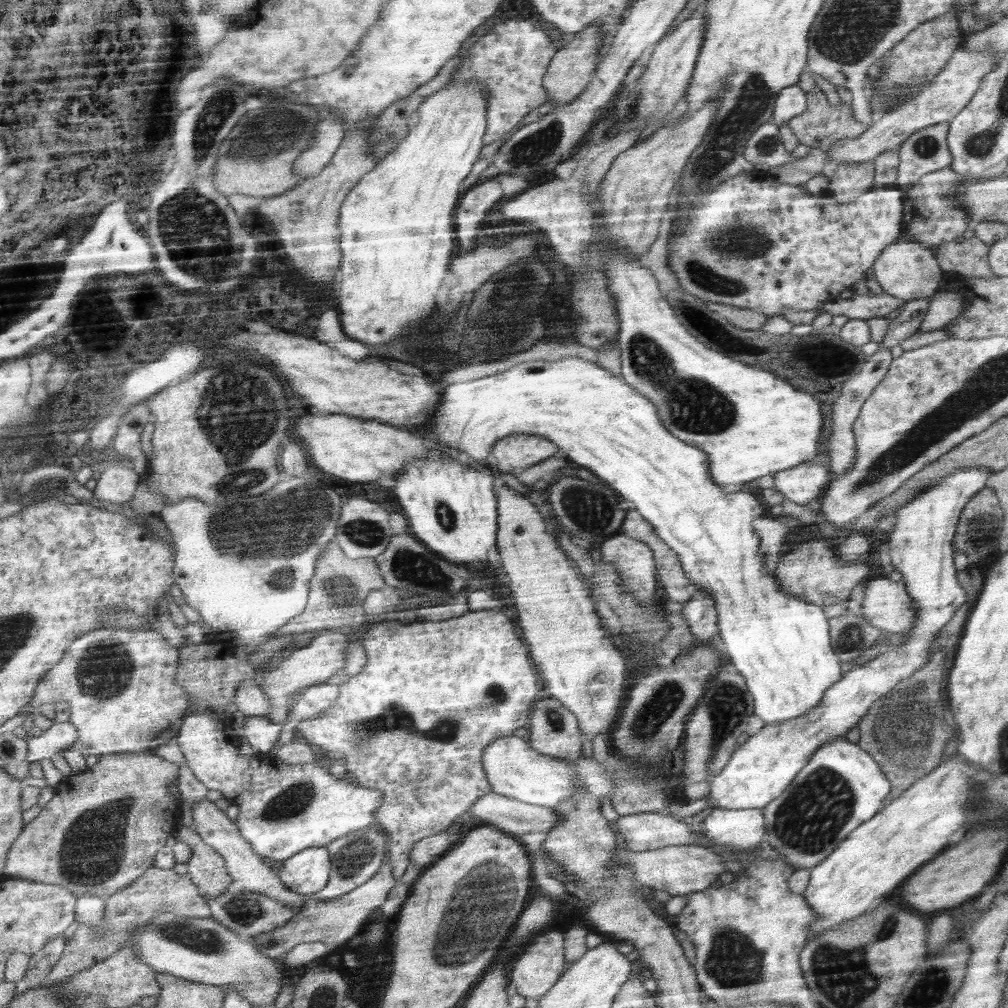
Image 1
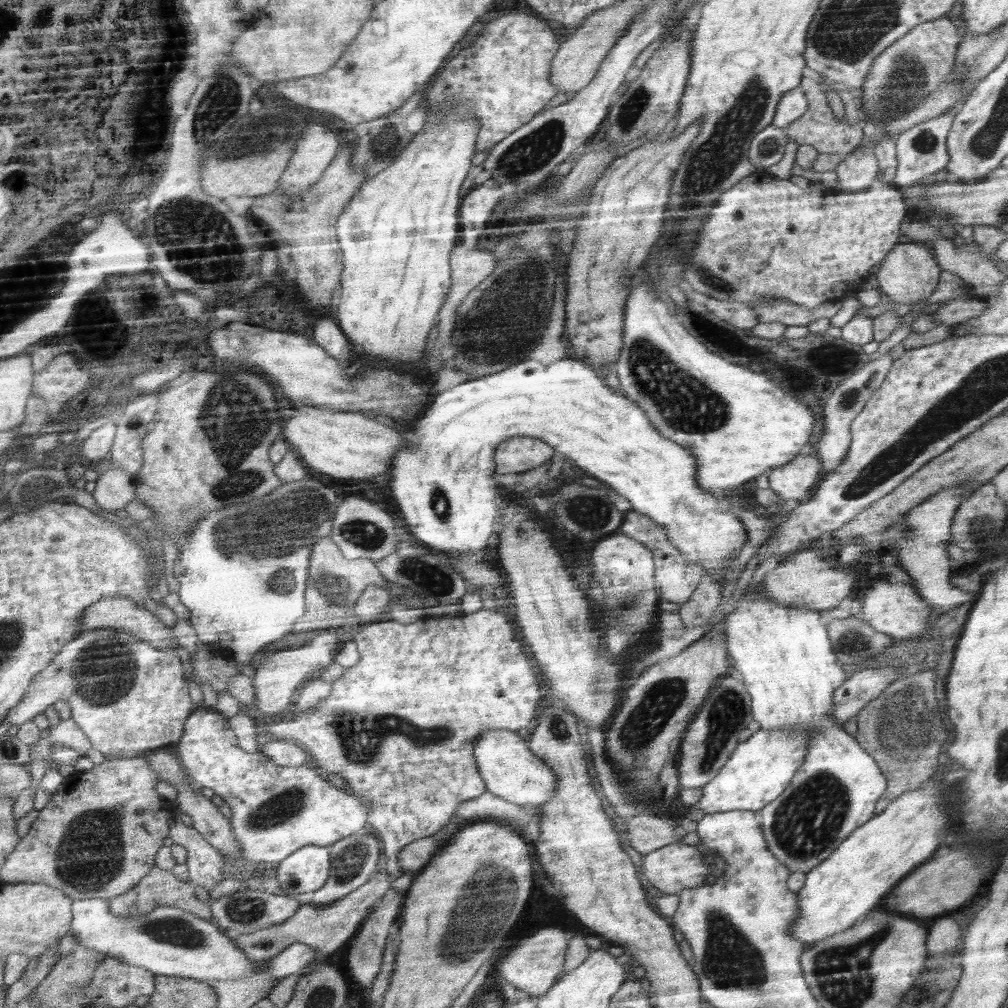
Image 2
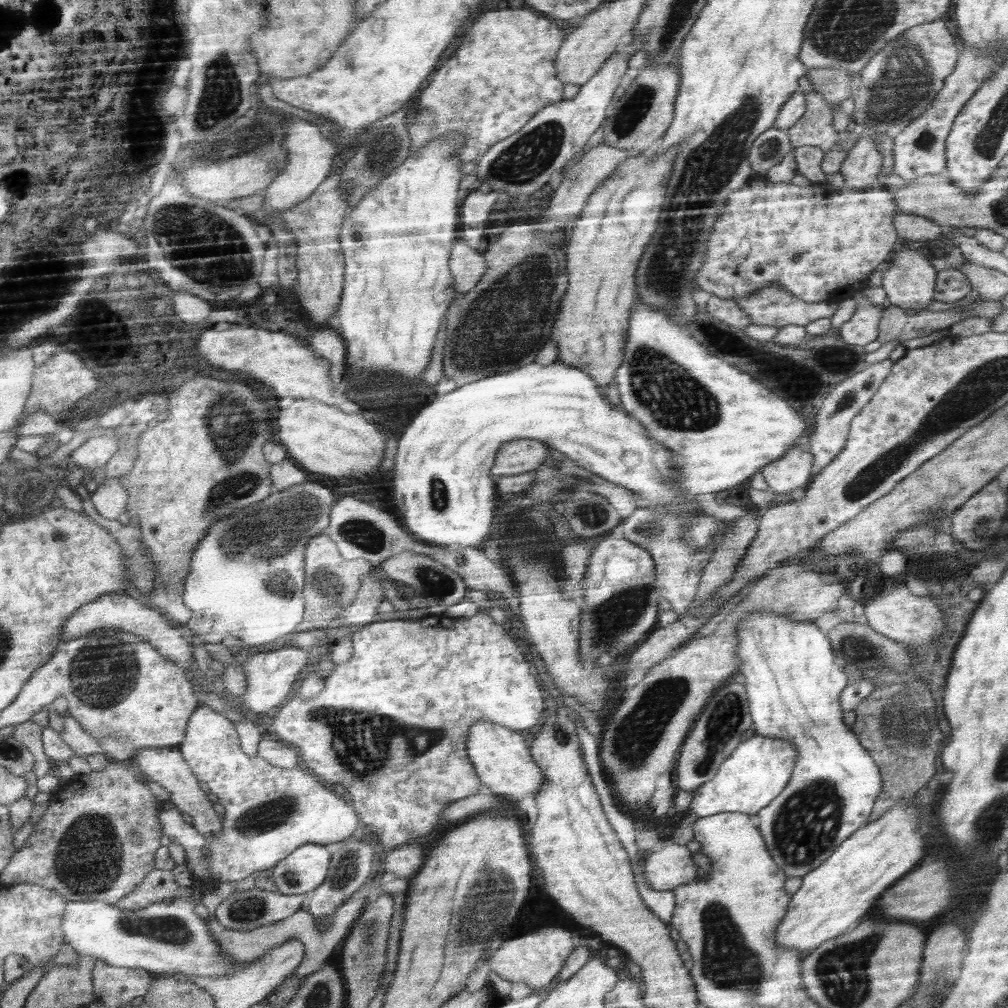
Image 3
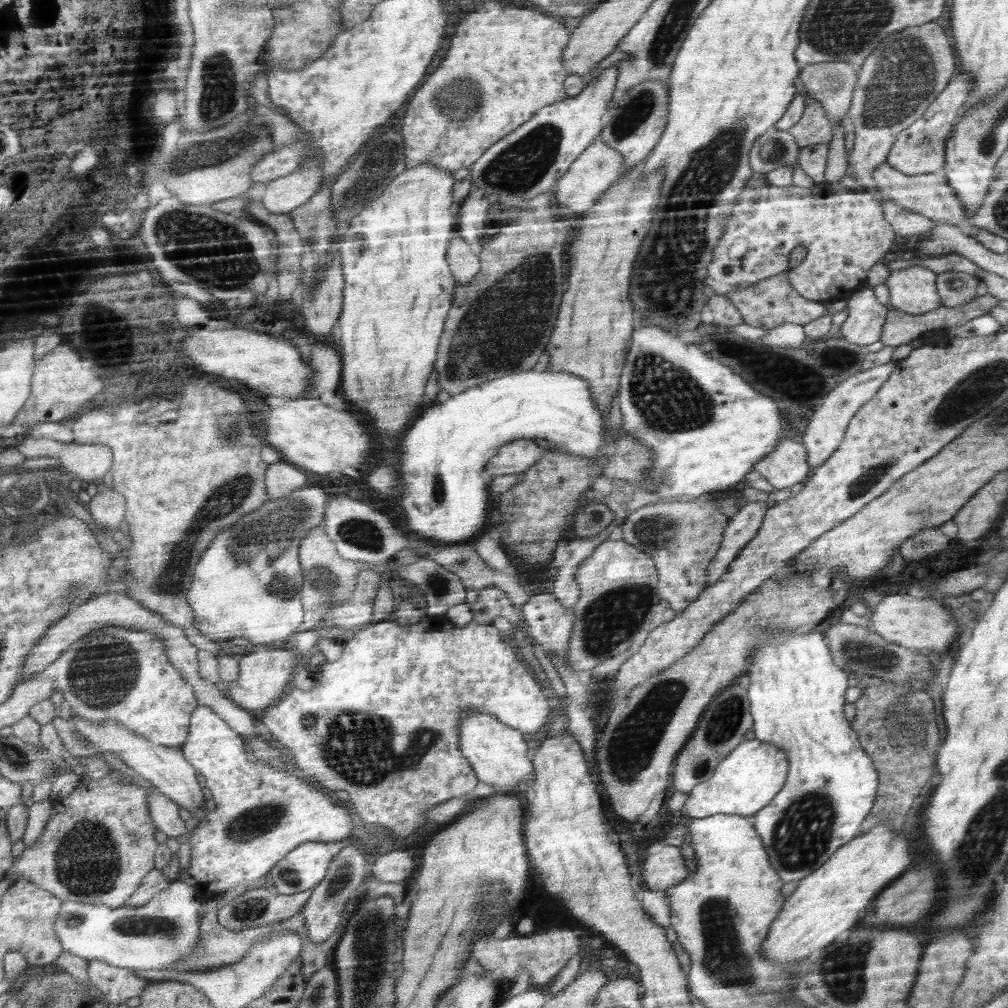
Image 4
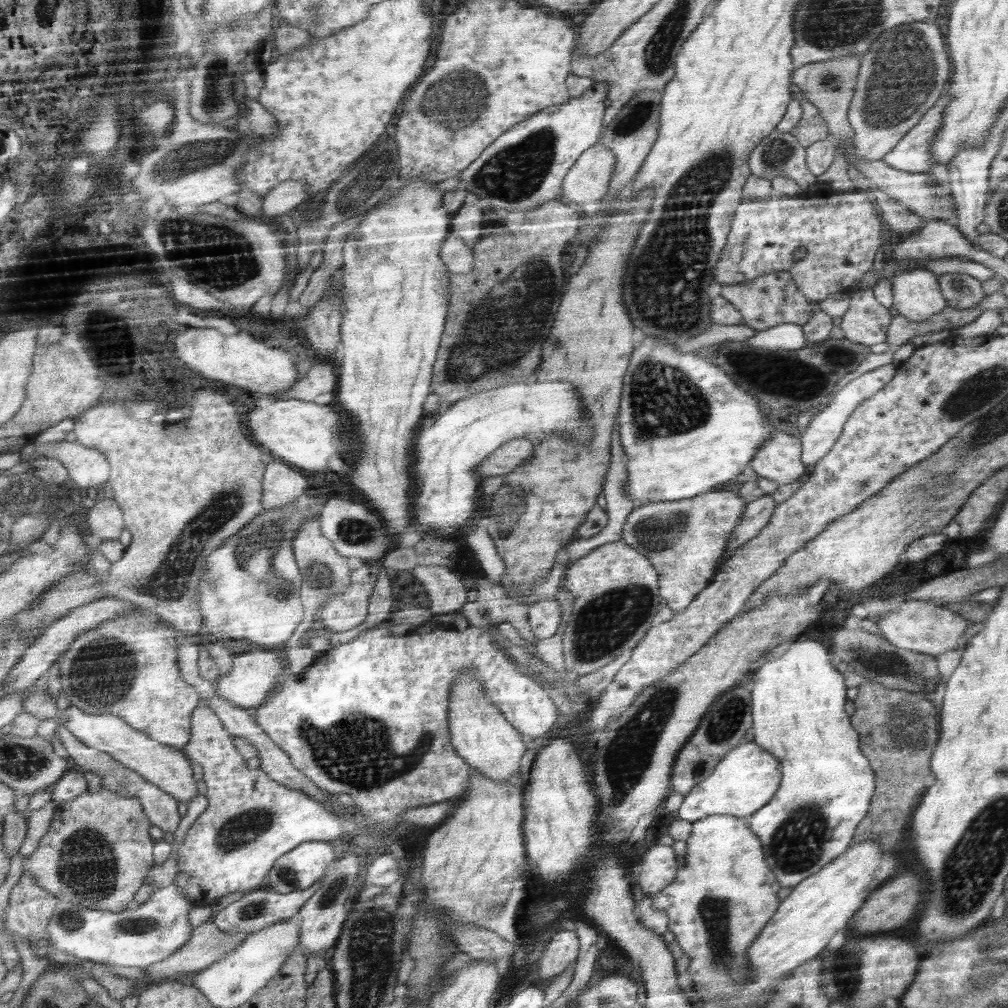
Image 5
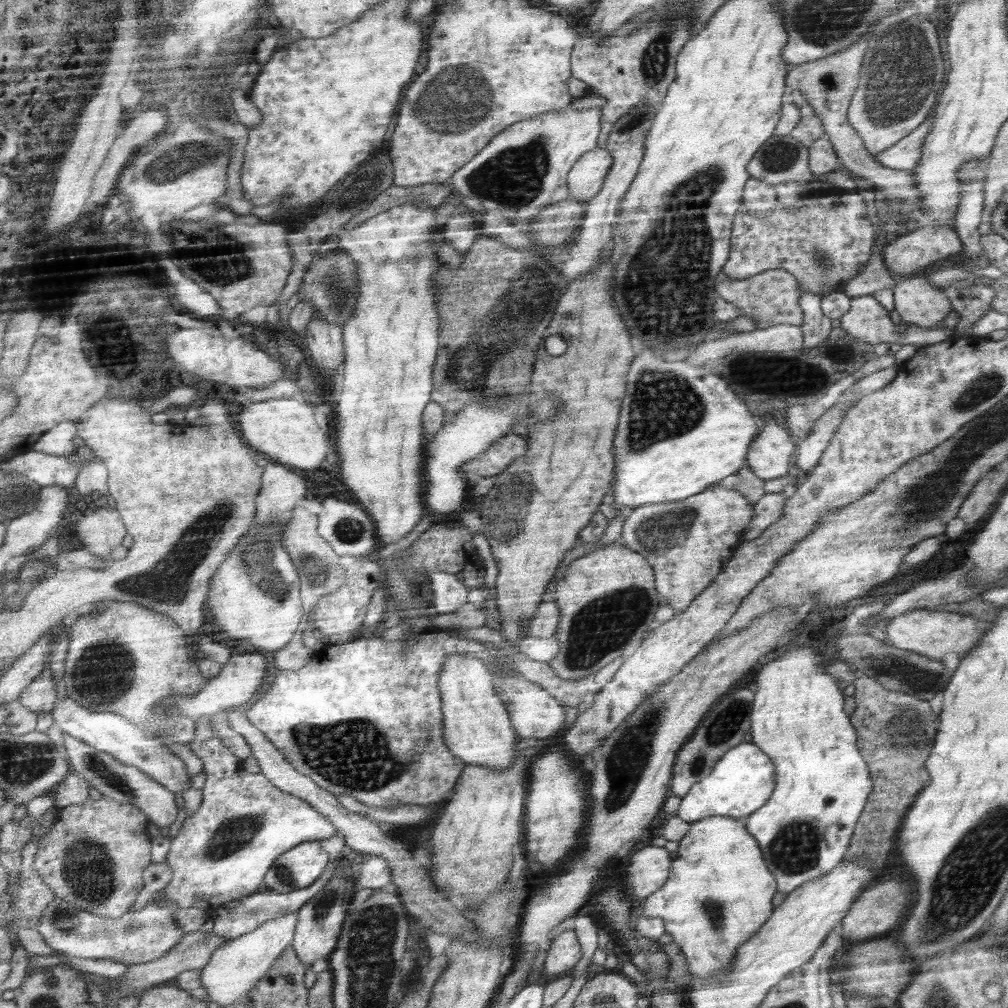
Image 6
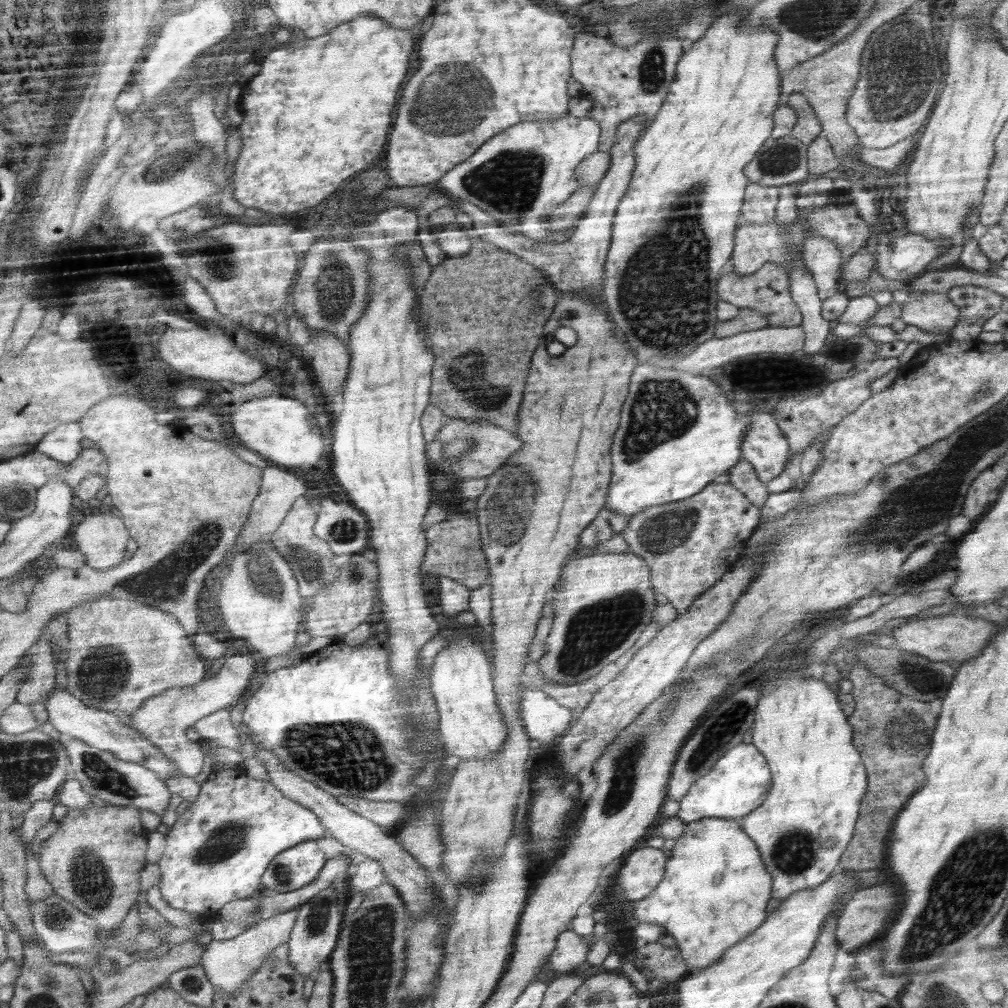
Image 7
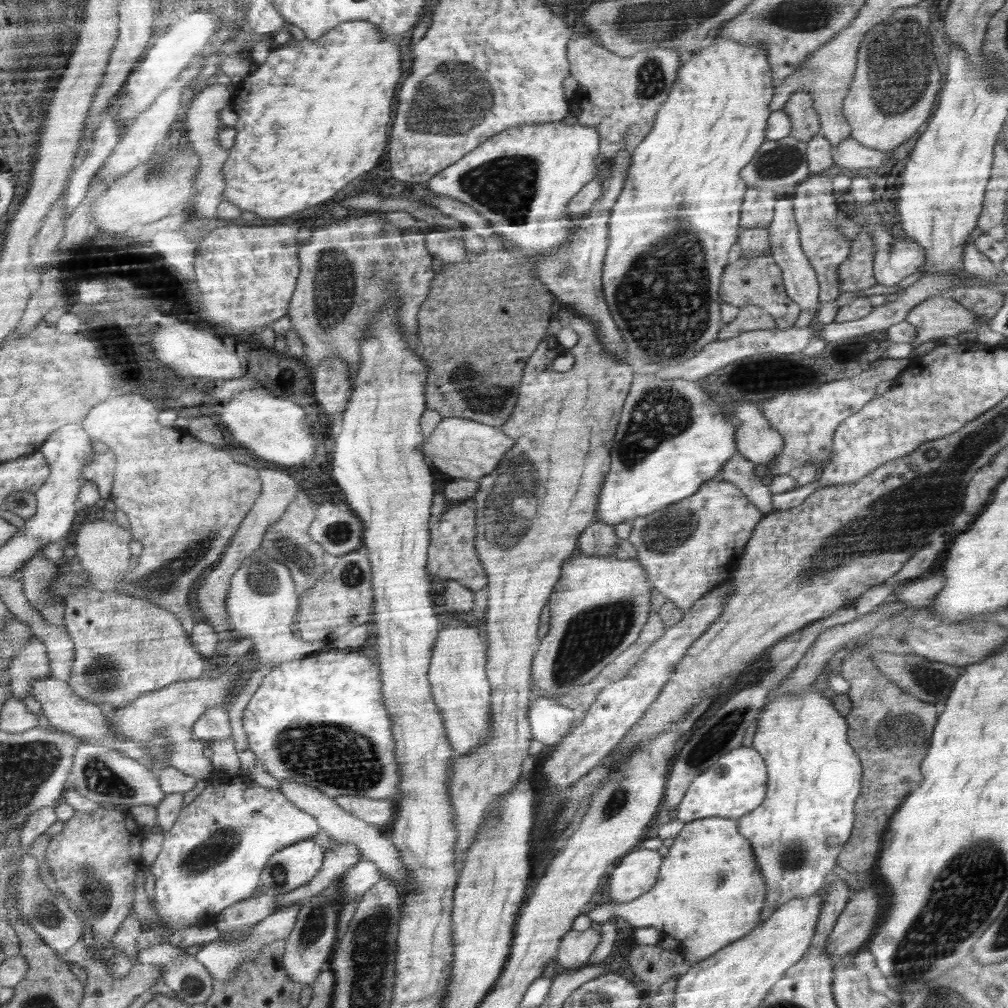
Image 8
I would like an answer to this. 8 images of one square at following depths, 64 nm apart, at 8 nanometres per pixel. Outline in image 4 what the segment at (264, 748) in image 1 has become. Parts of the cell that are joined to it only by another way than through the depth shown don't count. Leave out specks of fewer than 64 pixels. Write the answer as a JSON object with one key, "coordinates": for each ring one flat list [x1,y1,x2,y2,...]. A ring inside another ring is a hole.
{"coordinates":[[443,616,439,618,430,617,417,624,410,624,410,626,402,626,394,619,389,619,367,627,354,633,354,636,345,642,343,654,339,660,331,664,326,663,313,673,316,684,312,691,300,691,299,688,290,685,285,692,285,698,261,712,261,720,272,733,274,743,291,750,294,767,302,775,308,776,330,793,345,790,349,796,349,804,354,805,358,816,364,822,379,823,380,826,384,826,390,832,390,838,394,838,394,836,396,838,408,838,416,830,426,826,426,812,430,808,434,808,434,806,438,806,450,798,470,794,478,784,478,775,475,773,475,769,466,759,463,759,459,725,460,718,464,714,468,716,470,712,484,712,484,714,492,715,494,718,498,718,500,722,507,723,508,726,516,730,521,730,526,735,527,732,538,732,546,724,548,714,550,714,550,704,544,698,542,690,538,688,536,680,528,674,526,662,522,662,516,656,516,650,504,638,500,638,500,632,494,628,493,624,478,624,472,619,466,626,456,626]]}

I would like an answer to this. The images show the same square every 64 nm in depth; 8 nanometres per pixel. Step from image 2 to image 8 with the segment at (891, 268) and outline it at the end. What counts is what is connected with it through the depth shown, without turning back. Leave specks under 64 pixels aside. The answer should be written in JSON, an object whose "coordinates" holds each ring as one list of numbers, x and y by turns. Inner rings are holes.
{"coordinates":[[940,294,927,298,923,300,920,304,916,305,905,318,908,324,916,327,917,336,911,342,912,352,910,353,910,358,914,357,914,350,918,348,922,343,939,339,942,337,948,336,958,336,962,331,976,331,978,333,977,340,989,344,993,347,1000,347,1005,344,1005,336,1001,335,998,332,994,332,994,330,990,330,990,320,987,322,976,322,976,318,974,318,974,314,972,312,968,312,962,304,958,304,952,297,946,298,946,296,942,296]]}

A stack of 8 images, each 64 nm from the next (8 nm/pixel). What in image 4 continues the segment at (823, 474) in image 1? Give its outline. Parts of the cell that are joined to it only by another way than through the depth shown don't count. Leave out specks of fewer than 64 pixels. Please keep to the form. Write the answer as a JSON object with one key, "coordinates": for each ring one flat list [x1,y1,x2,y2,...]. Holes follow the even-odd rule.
{"coordinates":[[784,438,767,457,755,465,755,470,766,478,774,489,784,490,808,479,810,465,806,463,806,458,808,451,803,444]]}

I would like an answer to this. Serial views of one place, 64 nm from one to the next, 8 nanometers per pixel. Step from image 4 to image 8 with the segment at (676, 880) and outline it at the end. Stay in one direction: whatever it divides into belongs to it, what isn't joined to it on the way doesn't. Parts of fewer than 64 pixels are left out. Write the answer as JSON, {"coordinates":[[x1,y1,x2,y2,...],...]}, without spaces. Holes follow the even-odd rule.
{"coordinates":[[640,848,622,858,609,873,609,897,614,905,636,901,659,881,663,858,657,850]]}

